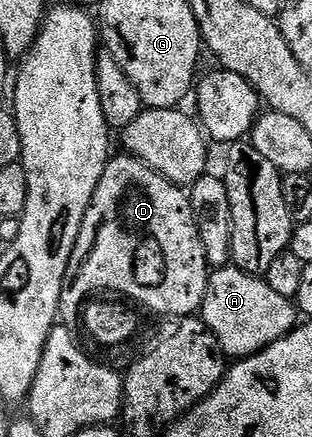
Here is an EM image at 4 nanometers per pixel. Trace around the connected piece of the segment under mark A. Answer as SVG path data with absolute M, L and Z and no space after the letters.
M234 266L216 268L208 275L201 319L222 346L224 357L242 358L265 350L296 328L295 316L296 305L277 294L266 279L258 275L251 275Z

